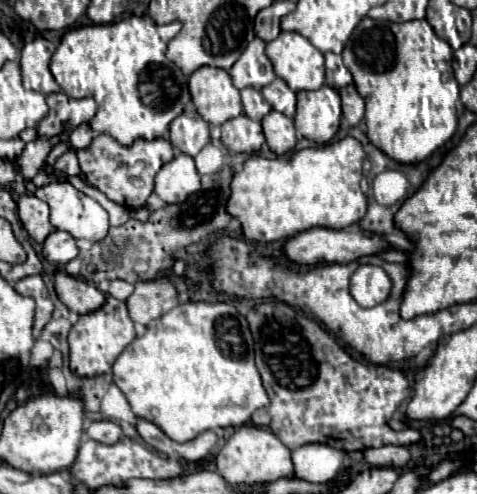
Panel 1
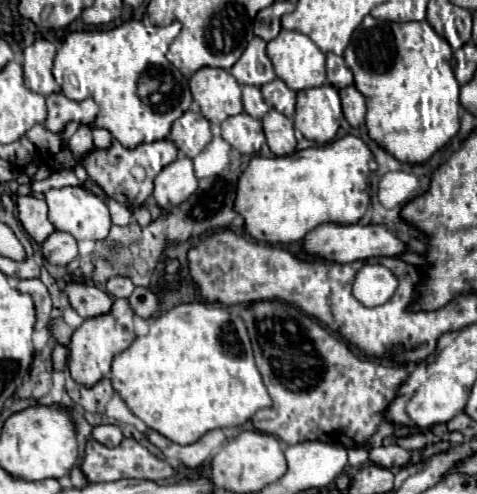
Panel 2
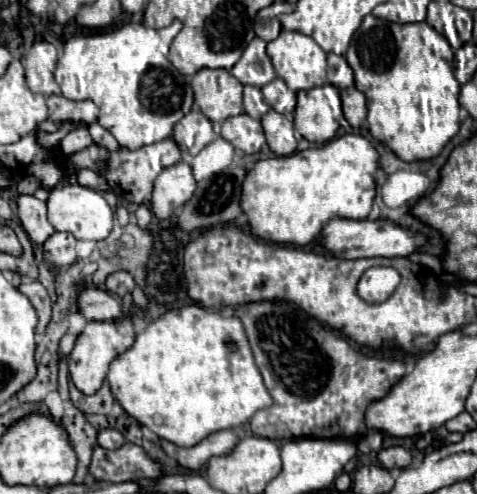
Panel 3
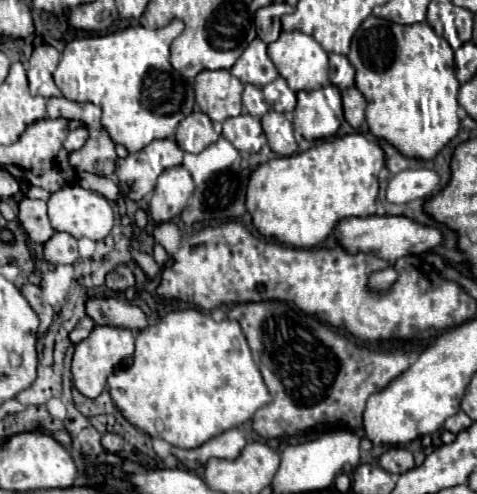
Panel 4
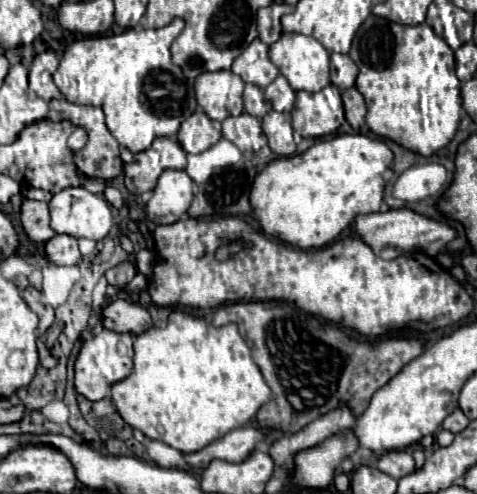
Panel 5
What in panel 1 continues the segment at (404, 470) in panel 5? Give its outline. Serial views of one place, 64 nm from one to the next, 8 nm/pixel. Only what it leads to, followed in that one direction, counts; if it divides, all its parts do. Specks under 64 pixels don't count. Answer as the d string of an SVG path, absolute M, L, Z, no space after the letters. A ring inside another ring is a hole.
M382 446L382 448L368 448L362 452L364 460L370 466L390 466L390 468L402 468L410 462L410 452L406 446Z

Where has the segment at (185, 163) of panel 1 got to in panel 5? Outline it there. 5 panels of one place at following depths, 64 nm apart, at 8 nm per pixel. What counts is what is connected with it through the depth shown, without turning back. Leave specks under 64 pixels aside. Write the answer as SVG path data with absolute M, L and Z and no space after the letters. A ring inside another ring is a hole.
M164 170L146 204L148 218L154 224L174 224L190 208L194 182L184 170Z

